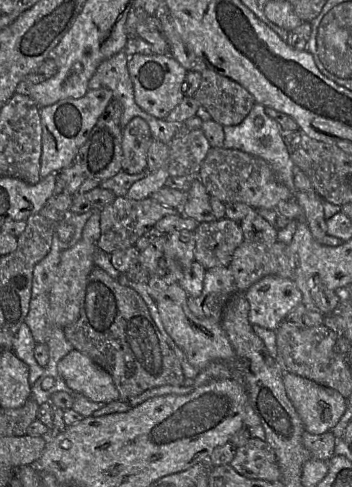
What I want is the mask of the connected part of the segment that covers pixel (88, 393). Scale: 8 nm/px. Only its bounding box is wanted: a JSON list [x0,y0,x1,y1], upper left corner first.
[57,349,120,404]

